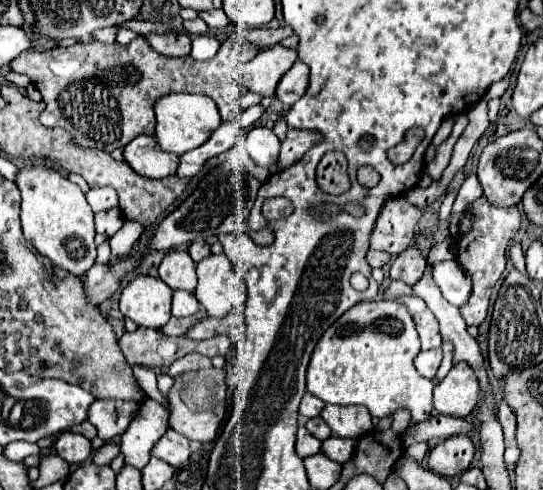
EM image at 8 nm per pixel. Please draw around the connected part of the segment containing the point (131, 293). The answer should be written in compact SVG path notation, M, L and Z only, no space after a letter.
M138 276L122 290L120 312L138 326L162 328L170 320L172 288L160 278Z

